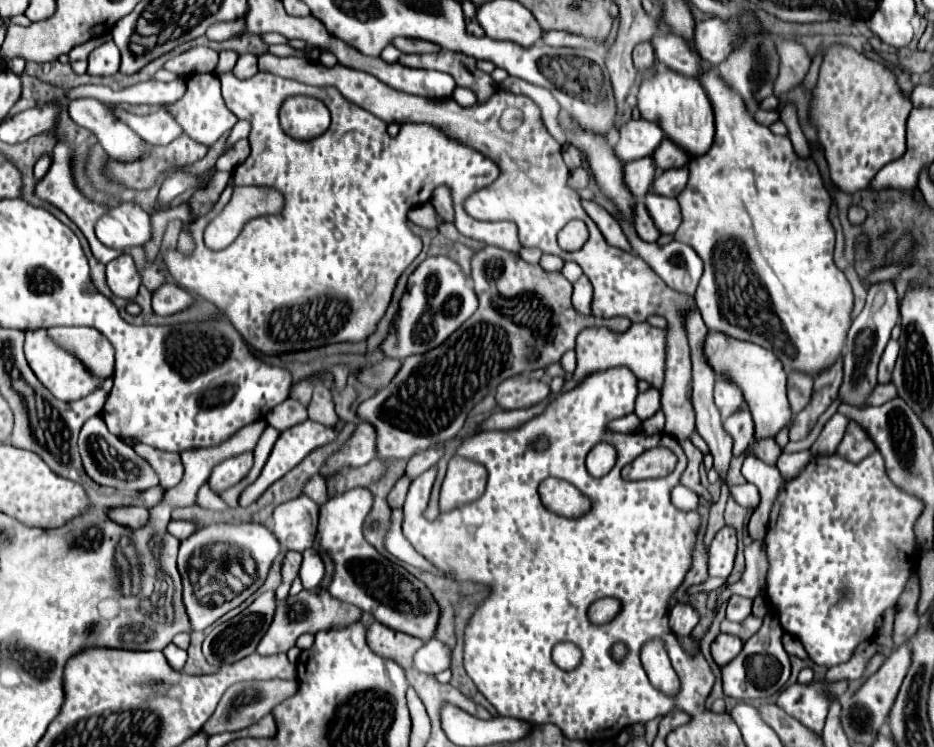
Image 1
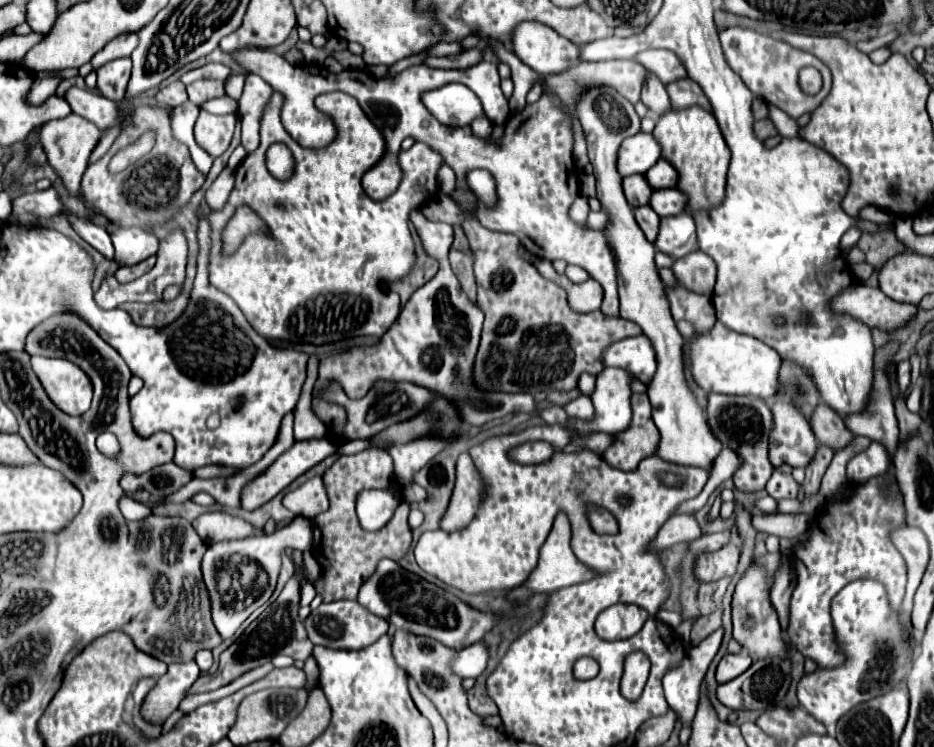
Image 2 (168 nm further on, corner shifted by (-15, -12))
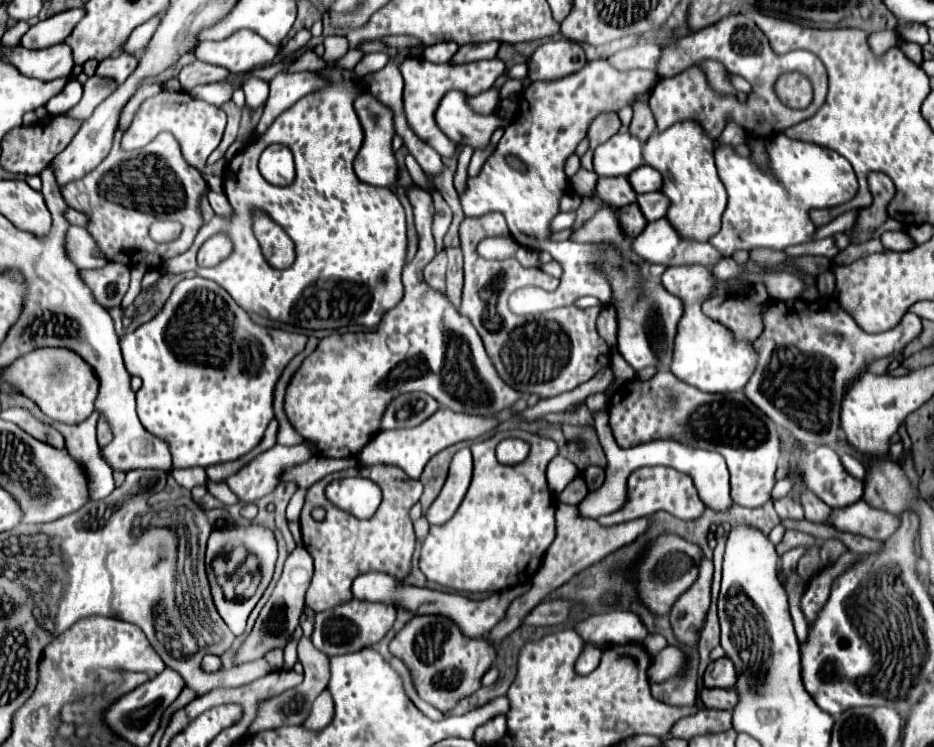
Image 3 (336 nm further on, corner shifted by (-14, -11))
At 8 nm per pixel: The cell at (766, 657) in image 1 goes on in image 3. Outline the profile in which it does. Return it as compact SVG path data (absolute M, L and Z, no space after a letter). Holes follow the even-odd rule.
M701 689L701 701L709 709L733 709L737 701L735 689Z

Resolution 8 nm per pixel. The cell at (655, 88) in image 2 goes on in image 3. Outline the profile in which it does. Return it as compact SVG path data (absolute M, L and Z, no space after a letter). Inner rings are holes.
M635 103L633 105L633 121L629 125L629 133L633 137L637 137L639 141L647 141L647 137L651 137L651 133L655 131L655 119L653 113L649 109L649 103Z

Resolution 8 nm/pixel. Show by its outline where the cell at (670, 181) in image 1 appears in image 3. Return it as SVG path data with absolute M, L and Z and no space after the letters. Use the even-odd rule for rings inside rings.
M645 193L645 195L637 195L637 203L639 203L639 209L643 211L643 217L647 221L657 221L661 217L665 217L667 213L667 207L669 207L669 201L663 193Z

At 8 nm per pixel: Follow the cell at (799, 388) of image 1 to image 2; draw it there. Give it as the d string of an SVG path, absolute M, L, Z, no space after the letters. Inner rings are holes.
M820 402L814 408L814 412L810 416L810 426L820 442L828 442L828 446L836 446L836 450L844 448L854 438L852 432L846 432L846 426L844 426L844 420L840 418L840 414L834 412L824 402Z

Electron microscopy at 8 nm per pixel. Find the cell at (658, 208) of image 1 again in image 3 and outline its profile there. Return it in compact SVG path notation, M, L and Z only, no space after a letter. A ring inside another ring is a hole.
M667 219L649 223L643 233L631 241L631 249L643 257L645 263L661 263L665 267L693 263L713 267L723 259L711 243L681 239Z

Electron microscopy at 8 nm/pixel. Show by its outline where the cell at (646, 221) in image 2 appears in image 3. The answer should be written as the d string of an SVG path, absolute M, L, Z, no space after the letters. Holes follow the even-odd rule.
M631 203L631 205L625 205L621 209L617 209L617 217L619 217L619 225L621 225L621 231L625 237L637 237L643 227L647 225L641 209L637 203Z

